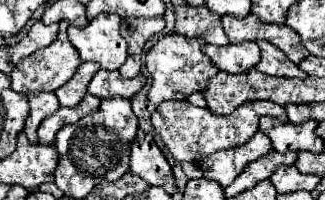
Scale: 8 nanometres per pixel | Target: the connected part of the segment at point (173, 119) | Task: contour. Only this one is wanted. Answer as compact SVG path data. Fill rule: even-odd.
M164 101L152 113L152 127L162 137L162 143L178 163L182 161L198 163L202 157L212 155L220 149L232 149L244 145L258 131L258 121L262 115L270 115L280 121L288 119L284 107L272 101L248 101L236 107L236 111L232 111L230 115L216 115L206 107L194 107L188 101Z

